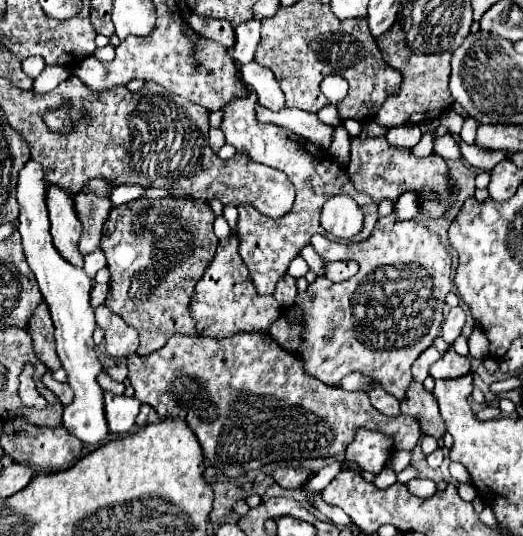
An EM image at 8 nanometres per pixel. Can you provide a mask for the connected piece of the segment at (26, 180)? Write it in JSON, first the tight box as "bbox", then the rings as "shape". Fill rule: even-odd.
{"bbox":[18,161,108,443],"shape":[[[28,161],[18,177],[18,205],[20,205],[20,225],[18,231],[22,235],[22,245],[24,253],[28,259],[30,269],[34,271],[40,293],[50,309],[52,321],[54,321],[54,337],[58,345],[58,357],[68,373],[68,383],[74,389],[74,401],[64,407],[62,415],[62,425],[68,433],[76,435],[82,443],[102,443],[108,437],[108,425],[104,417],[104,403],[102,403],[102,389],[96,381],[96,375],[100,373],[102,365],[96,357],[94,351],[94,341],[92,333],[96,329],[94,321],[94,309],[90,307],[90,289],[92,289],[92,279],[84,273],[84,269],[78,269],[70,265],[66,259],[60,257],[56,247],[52,245],[52,235],[50,227],[46,227],[46,189],[48,183],[44,179],[42,165],[36,161]]]}

